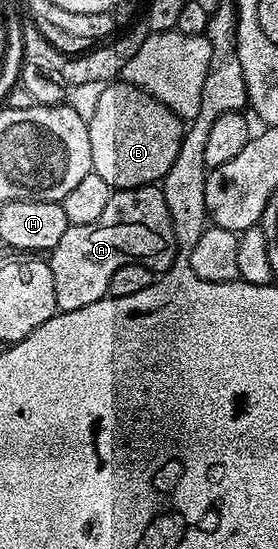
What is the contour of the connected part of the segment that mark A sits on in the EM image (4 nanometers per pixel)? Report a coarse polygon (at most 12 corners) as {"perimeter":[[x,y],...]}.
{"perimeter":[[161,187],[111,191],[48,253],[58,312],[107,299],[112,274],[175,263]]}

